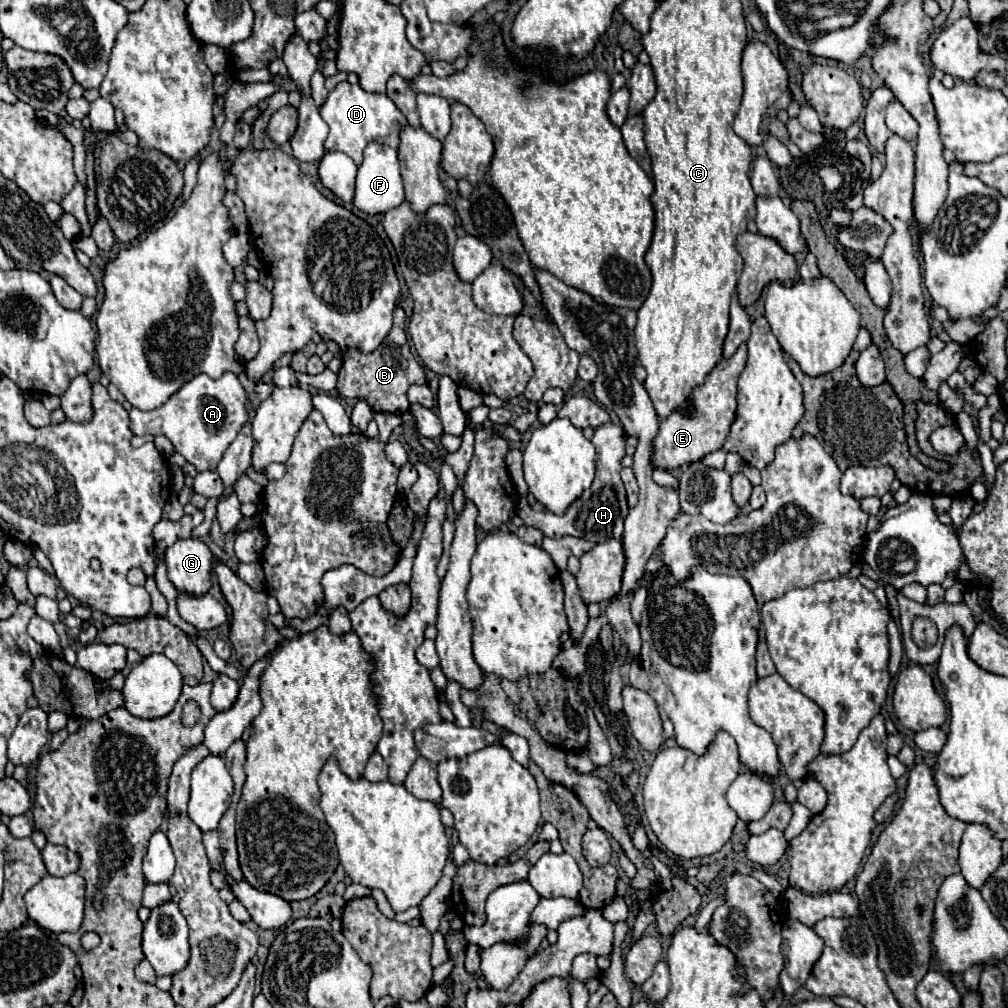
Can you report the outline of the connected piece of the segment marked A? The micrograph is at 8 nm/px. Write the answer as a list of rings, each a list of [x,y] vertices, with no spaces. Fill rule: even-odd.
[[[200,373],[176,391],[162,407],[154,411],[130,411],[130,429],[134,435],[164,435],[174,449],[184,455],[198,471],[214,471],[228,445],[236,439],[250,417],[248,395],[234,373],[224,373],[220,379],[210,379]]]

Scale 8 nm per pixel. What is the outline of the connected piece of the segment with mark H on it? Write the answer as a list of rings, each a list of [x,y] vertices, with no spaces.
[[[608,421],[608,423],[602,423],[600,427],[594,429],[592,443],[596,447],[596,479],[592,483],[592,497],[582,507],[580,507],[580,501],[576,505],[570,505],[564,515],[554,515],[550,511],[534,511],[528,505],[526,497],[520,497],[516,515],[524,521],[524,525],[536,527],[546,537],[552,537],[552,539],[558,539],[558,537],[564,537],[564,535],[572,535],[572,537],[582,537],[582,539],[600,543],[600,541],[606,541],[608,537],[610,539],[622,537],[624,519],[628,515],[626,491],[624,491],[624,485],[620,481],[620,469],[622,469],[620,461],[624,457],[626,433],[624,433],[624,429],[618,423]]]

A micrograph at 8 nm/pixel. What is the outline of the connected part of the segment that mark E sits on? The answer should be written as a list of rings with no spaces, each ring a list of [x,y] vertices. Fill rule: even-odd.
[[[742,343],[732,357],[722,359],[710,371],[704,385],[694,389],[692,407],[688,415],[674,411],[668,419],[660,423],[660,433],[654,439],[654,467],[676,469],[684,463],[700,461],[704,455],[724,447],[728,439],[728,431],[736,421],[736,391],[738,391],[736,385],[738,385],[740,371],[744,371],[746,357],[748,357],[746,343]]]

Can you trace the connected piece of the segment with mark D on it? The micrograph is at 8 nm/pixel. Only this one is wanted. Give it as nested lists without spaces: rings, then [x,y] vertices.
[[[348,81],[336,85],[336,89],[328,95],[326,103],[322,105],[320,115],[330,127],[330,135],[324,145],[326,151],[342,151],[352,157],[356,165],[362,163],[362,151],[372,141],[397,149],[400,145],[400,131],[408,125],[406,117],[388,95],[368,93],[360,85],[350,85]]]

